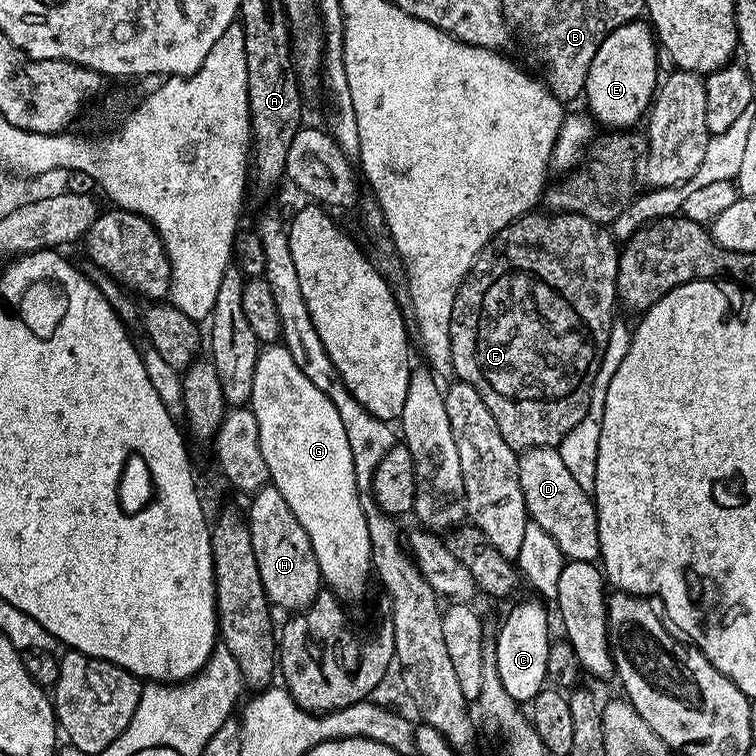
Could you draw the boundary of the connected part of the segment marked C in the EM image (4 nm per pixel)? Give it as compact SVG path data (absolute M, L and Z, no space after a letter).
M539 599L524 600L516 604L508 612L508 617L500 624L500 633L494 637L496 646L496 669L498 678L502 678L502 686L510 698L518 702L531 702L536 695L546 686L548 675L546 674L546 654L550 654L550 646L553 637L548 636L548 612L543 608Z

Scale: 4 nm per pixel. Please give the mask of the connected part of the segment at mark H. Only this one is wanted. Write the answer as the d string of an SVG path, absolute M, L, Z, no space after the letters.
M265 486L251 500L252 505L246 508L246 519L269 605L285 608L288 614L303 612L322 590L320 567L318 558L314 558L314 546L310 546L310 534L302 530L302 522L294 518L294 510L286 506L286 498L282 498L276 488Z

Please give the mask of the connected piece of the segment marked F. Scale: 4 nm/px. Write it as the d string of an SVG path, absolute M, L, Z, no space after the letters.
M533 210L527 216L520 216L501 230L488 245L476 255L476 261L460 284L454 298L454 314L450 314L450 354L452 370L457 381L474 386L478 394L482 394L482 402L486 402L486 410L494 414L494 422L498 422L498 430L502 430L502 438L506 438L506 446L510 446L519 454L527 448L556 448L586 418L586 410L590 406L594 378L598 374L598 366L602 362L602 354L606 350L606 342L610 338L610 330L614 323L612 311L618 308L616 295L616 275L620 261L620 248L612 239L607 227L594 223L590 218L579 216L573 212L549 214L544 210Z

